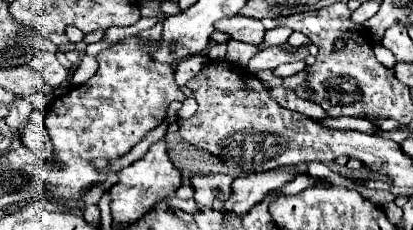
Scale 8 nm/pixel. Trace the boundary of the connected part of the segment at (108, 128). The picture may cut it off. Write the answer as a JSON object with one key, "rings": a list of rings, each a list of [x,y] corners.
{"rings":[[[128,37],[104,49],[96,57],[100,63],[98,73],[52,103],[46,113],[46,125],[56,159],[44,169],[46,191],[52,199],[82,199],[94,183],[104,179],[104,173],[92,167],[90,161],[98,157],[122,157],[142,141],[148,131],[164,121],[166,107],[172,101],[186,99],[174,81],[174,69],[150,59],[150,51],[154,51],[156,45],[158,43],[140,45],[140,37]]]}

